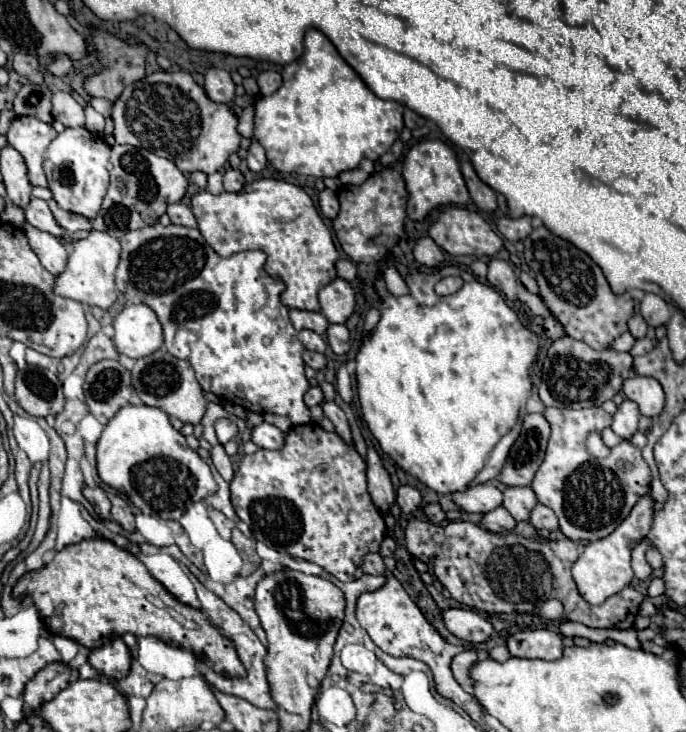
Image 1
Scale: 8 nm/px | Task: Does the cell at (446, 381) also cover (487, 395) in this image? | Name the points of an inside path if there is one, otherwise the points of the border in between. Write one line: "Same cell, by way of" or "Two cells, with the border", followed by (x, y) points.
Same cell, by way of (463, 389)

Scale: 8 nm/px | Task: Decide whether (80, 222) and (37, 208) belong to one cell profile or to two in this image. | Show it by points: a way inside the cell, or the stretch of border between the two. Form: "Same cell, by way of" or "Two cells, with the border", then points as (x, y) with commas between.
Two cells, with the border (48, 201), (49, 208), (57, 224), (60, 224), (61, 228), (70, 232), (73, 236)

